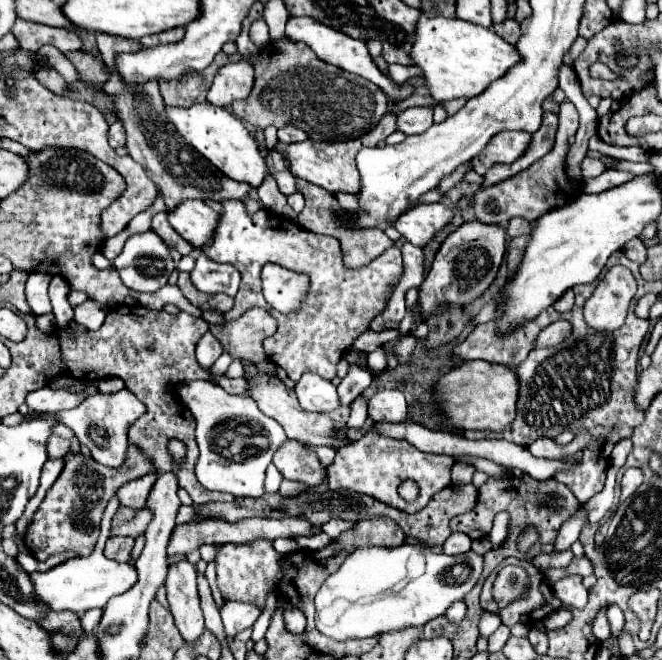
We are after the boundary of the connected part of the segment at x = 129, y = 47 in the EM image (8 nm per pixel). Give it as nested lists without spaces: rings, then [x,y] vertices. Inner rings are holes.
[[[96,35],[96,41],[98,41],[98,49],[102,53],[102,59],[106,63],[106,67],[112,67],[114,63],[114,57],[122,51],[138,51],[142,45],[134,39],[120,39],[120,37],[112,37],[112,35]]]

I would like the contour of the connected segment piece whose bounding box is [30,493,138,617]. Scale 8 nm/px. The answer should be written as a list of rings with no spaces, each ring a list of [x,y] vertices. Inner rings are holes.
[[[115,493],[103,514],[100,535],[94,553],[90,557],[74,557],[74,559],[68,559],[44,573],[30,573],[30,579],[34,583],[34,599],[38,603],[46,605],[50,611],[72,611],[82,617],[88,609],[106,607],[110,597],[128,591],[136,583],[138,575],[130,563],[118,563],[118,561],[106,559],[103,553],[105,543],[110,537],[112,519],[119,506],[119,500]]]

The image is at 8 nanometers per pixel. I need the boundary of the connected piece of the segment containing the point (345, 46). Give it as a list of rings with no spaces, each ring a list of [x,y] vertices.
[[[298,17],[298,19],[290,19],[286,23],[286,37],[292,39],[292,41],[300,41],[300,43],[306,43],[322,61],[330,63],[330,65],[336,65],[348,73],[356,73],[356,75],[362,75],[364,79],[370,79],[372,83],[376,83],[388,97],[394,97],[394,99],[406,99],[412,95],[412,87],[410,85],[392,85],[392,81],[386,77],[386,83],[382,83],[382,73],[378,71],[376,63],[372,61],[368,49],[366,49],[366,43],[360,41],[360,39],[352,39],[340,31],[334,31],[330,27],[320,27],[318,21],[314,19],[308,19],[308,17]]]

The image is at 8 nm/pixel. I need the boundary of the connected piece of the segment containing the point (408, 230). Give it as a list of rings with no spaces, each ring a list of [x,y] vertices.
[[[418,203],[400,215],[392,225],[404,239],[418,247],[424,247],[424,243],[428,243],[436,231],[452,221],[452,215],[454,211],[442,203]]]

